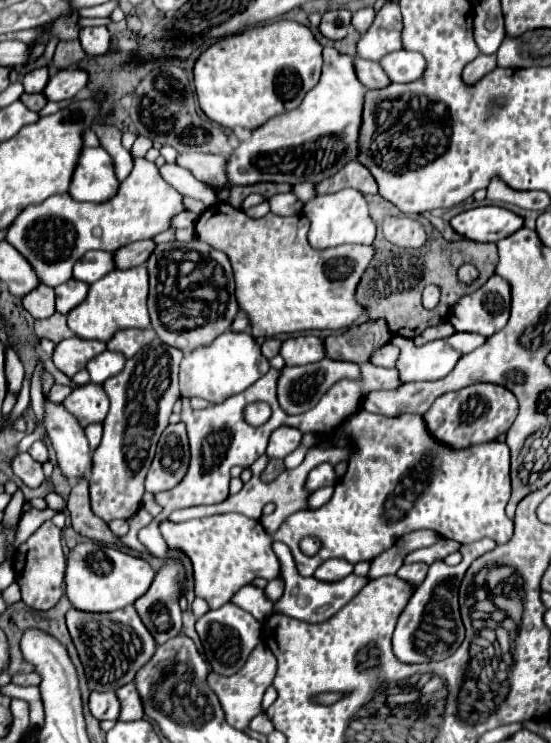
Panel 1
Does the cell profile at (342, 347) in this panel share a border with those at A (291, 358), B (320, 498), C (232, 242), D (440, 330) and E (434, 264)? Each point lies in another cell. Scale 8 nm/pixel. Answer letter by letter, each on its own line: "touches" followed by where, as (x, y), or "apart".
A: touches (324, 348)
B: apart
C: touches (353, 324)
D: apart
E: touches (384, 319)

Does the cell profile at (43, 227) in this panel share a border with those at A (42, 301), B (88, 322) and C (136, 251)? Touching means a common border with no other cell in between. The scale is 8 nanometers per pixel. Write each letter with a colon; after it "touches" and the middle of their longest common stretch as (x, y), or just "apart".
A: touches (48, 286)
B: apart
C: touches (133, 242)

